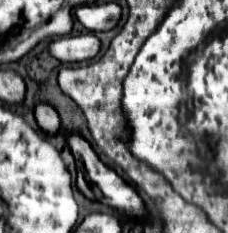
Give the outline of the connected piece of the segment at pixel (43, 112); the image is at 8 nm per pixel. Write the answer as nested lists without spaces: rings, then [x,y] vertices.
[[[42,103],[42,105],[36,105],[34,115],[36,115],[38,127],[40,127],[46,135],[56,135],[56,133],[60,133],[60,129],[62,129],[62,125],[60,125],[60,115],[56,113],[54,107],[44,105],[44,103]]]

